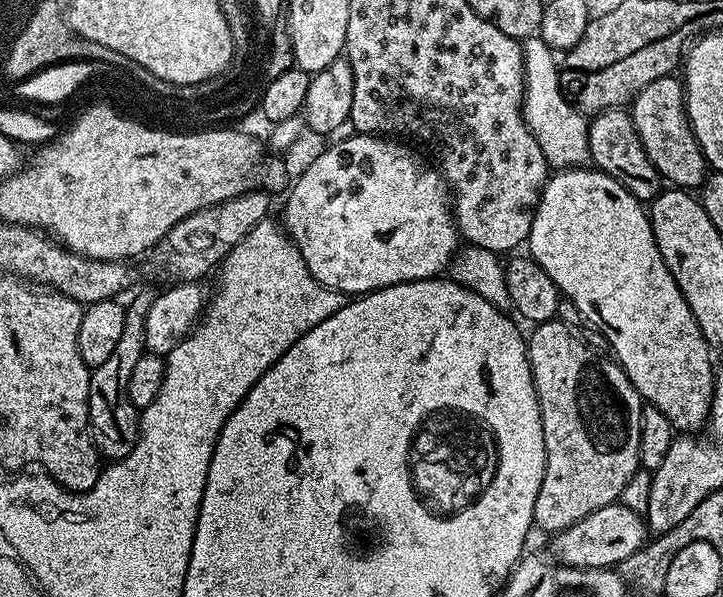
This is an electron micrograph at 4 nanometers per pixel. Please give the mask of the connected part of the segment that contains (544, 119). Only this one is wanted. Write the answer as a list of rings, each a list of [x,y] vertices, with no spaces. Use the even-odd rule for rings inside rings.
[[[539,35],[528,37],[522,44],[524,50],[524,120],[534,134],[538,146],[542,146],[542,154],[546,158],[549,169],[563,170],[578,168],[587,165],[590,160],[590,138],[588,137],[589,117],[579,112],[576,105],[568,99],[565,91],[560,86],[560,69],[554,49]]]

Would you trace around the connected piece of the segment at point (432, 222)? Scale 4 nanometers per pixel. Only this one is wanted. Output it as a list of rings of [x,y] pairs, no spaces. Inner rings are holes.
[[[353,134],[344,140],[329,143],[329,148],[325,152],[320,152],[304,169],[300,172],[300,177],[291,181],[287,189],[286,197],[288,201],[284,204],[284,217],[282,223],[284,231],[298,246],[310,274],[322,282],[322,286],[332,288],[336,292],[345,294],[363,294],[366,292],[377,292],[380,288],[388,288],[391,284],[405,284],[411,280],[431,280],[439,277],[440,272],[449,267],[453,256],[458,251],[458,233],[454,219],[454,208],[450,203],[449,193],[443,176],[431,163],[427,164],[416,152],[411,152],[407,148],[407,143],[396,138],[385,138],[382,136],[366,136],[363,134]]]

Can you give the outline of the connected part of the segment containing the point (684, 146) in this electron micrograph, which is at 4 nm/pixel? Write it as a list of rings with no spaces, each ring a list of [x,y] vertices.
[[[672,74],[650,82],[650,86],[641,88],[630,102],[630,115],[634,130],[658,174],[669,185],[685,190],[699,189],[706,179],[706,161],[684,108],[683,83]]]

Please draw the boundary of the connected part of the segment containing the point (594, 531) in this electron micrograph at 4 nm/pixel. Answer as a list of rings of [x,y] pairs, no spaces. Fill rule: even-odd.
[[[624,502],[610,506],[602,506],[602,510],[594,510],[594,514],[586,514],[574,526],[555,533],[551,537],[552,548],[556,551],[555,559],[561,564],[569,564],[571,568],[611,568],[615,569],[630,554],[634,554],[646,543],[646,520]]]

